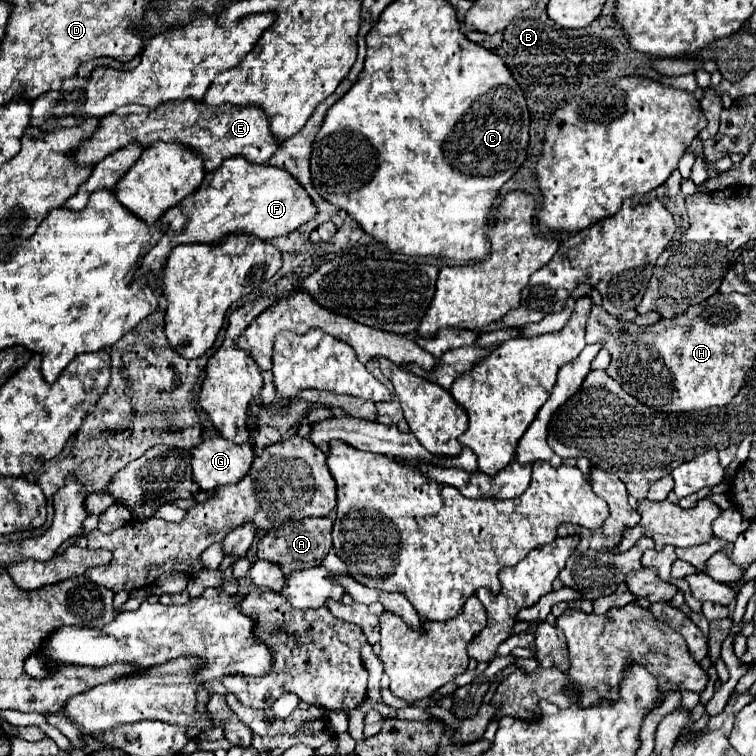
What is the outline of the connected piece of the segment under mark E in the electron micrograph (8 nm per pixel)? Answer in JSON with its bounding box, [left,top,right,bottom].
[75,100,279,170]

